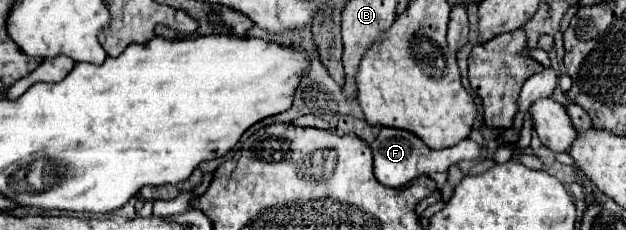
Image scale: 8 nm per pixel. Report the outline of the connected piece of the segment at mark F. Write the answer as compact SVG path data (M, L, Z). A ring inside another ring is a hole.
M384 126L376 140L370 144L374 152L374 174L376 178L390 188L400 188L406 186L410 180L418 176L426 176L432 172L446 172L450 166L462 162L462 160L478 160L480 158L480 144L476 144L472 138L464 138L462 142L442 148L442 150L432 150L428 148L416 134L400 128L388 128Z

